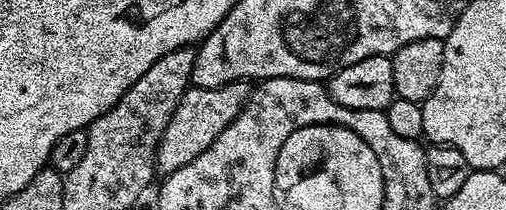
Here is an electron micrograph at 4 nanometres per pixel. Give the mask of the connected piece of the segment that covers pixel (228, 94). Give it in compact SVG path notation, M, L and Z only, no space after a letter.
M231 82L218 88L202 88L192 86L182 96L174 116L170 116L170 124L166 124L166 132L162 132L162 141L156 150L157 175L167 176L178 172L182 164L190 164L190 160L202 156L226 128L242 112L242 108L252 95L253 87L248 82Z

